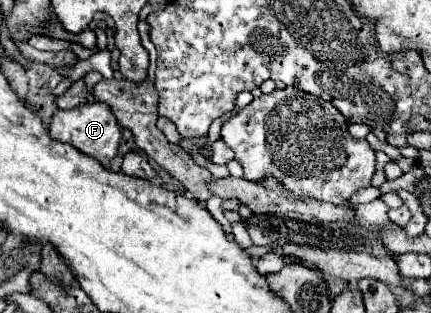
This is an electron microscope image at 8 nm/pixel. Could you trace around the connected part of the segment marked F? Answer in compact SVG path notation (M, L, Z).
M82 103L78 107L70 109L70 111L58 109L54 113L52 123L50 123L50 137L74 145L82 153L98 159L100 165L108 169L112 157L118 153L120 139L122 139L122 129L120 129L114 113L110 111L108 103Z

